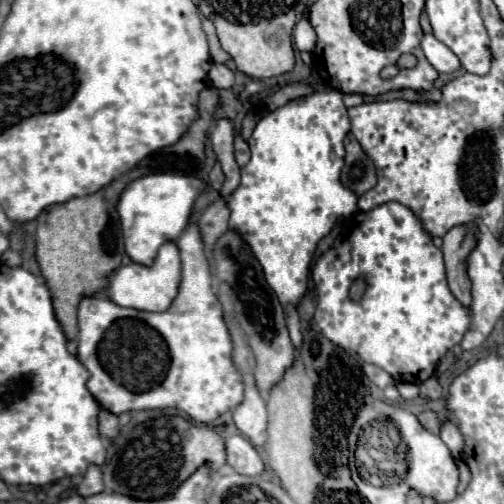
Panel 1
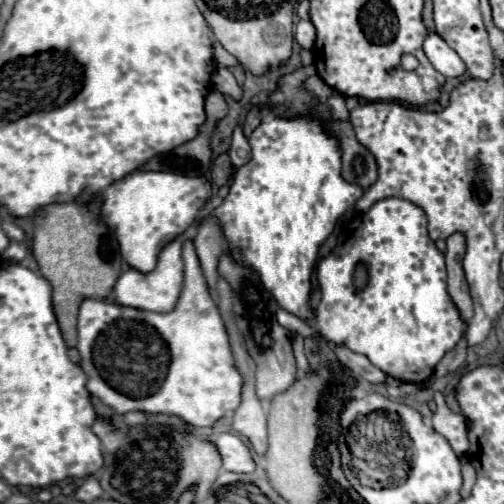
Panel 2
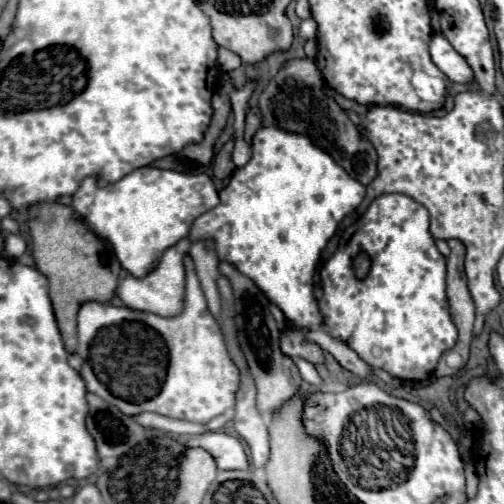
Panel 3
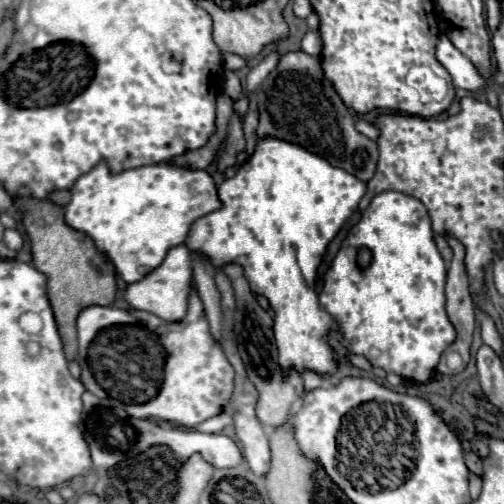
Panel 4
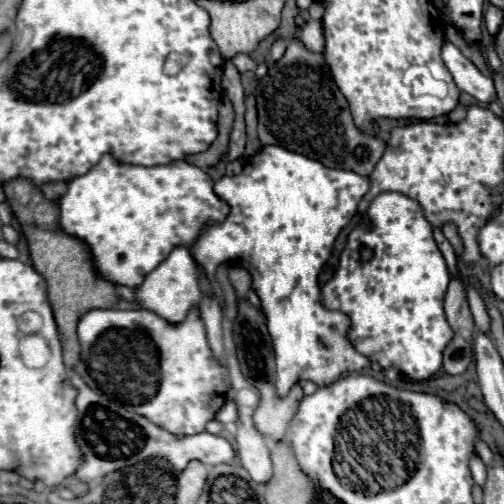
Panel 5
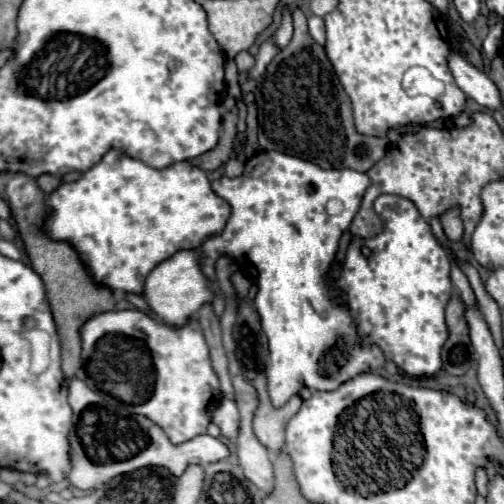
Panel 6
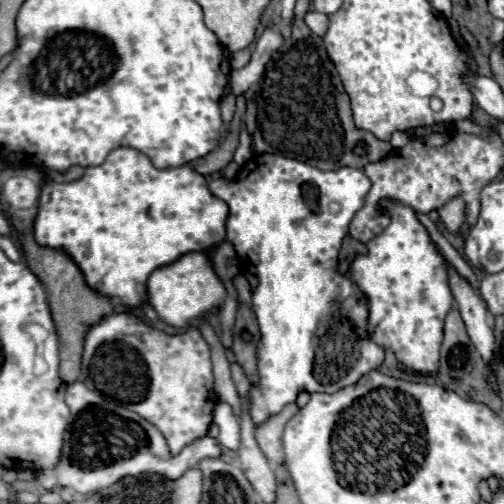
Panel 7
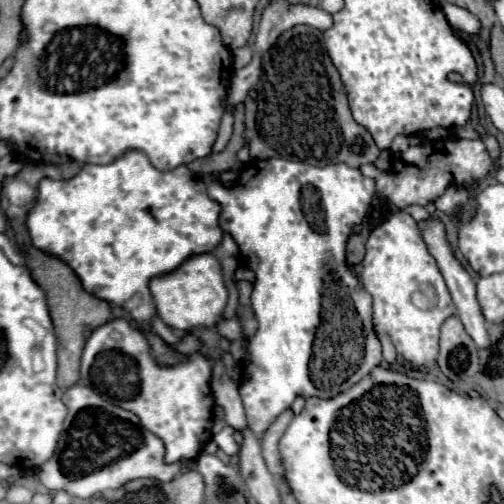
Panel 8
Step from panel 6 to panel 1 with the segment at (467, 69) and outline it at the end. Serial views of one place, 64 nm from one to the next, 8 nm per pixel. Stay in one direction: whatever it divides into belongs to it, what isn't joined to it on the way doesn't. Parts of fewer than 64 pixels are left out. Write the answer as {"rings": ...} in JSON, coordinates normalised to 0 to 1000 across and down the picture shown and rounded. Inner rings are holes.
{"rings":[[[845,67],[837,75],[837,99],[849,115],[849,123],[873,143],[873,147],[893,147],[917,135],[909,111],[881,87],[873,83],[861,67]]]}

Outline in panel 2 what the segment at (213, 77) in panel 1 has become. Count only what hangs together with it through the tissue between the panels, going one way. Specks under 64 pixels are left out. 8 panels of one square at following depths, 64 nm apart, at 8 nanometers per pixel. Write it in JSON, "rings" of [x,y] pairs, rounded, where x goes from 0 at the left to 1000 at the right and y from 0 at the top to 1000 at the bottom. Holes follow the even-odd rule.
{"rings":[[[431,135],[425,141],[425,171],[429,171],[429,179],[437,179],[440,187],[448,187],[464,198],[480,198],[480,179],[452,135]]]}

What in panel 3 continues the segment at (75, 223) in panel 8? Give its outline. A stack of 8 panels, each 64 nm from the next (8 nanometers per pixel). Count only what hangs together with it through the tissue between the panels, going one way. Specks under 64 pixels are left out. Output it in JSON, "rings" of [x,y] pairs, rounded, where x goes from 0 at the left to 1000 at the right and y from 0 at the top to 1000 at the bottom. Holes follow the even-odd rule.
{"rings":[[[286,329],[286,333],[274,333],[258,345],[250,345],[246,353],[238,353],[226,365],[198,369],[194,357],[198,357],[198,349],[175,349],[159,361],[159,373],[143,389],[143,417],[155,433],[163,433],[171,440],[171,448],[179,452],[179,460],[190,464],[190,472],[214,476],[222,484],[234,520],[266,552],[290,548],[310,528],[321,500],[329,492],[337,492],[341,484],[357,480],[361,472],[369,472],[381,440],[397,425],[421,417],[437,401],[433,381],[413,345],[365,345],[365,341]]]}

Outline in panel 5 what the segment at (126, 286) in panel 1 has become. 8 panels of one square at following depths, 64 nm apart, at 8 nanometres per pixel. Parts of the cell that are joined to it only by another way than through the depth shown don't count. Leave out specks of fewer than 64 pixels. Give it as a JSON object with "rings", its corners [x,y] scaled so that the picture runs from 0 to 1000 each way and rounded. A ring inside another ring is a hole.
{"rings":[[[361,488],[345,492],[345,500],[317,528],[310,528],[290,548],[290,556],[278,563],[278,571],[270,571],[266,579],[270,579],[270,591],[282,611],[294,611],[298,619],[313,623],[329,639],[357,643],[369,631],[369,623],[377,619],[377,611],[393,607],[401,599],[401,575],[397,575],[397,560],[393,560],[393,528],[389,528],[385,508],[377,504],[377,496],[361,492]]]}

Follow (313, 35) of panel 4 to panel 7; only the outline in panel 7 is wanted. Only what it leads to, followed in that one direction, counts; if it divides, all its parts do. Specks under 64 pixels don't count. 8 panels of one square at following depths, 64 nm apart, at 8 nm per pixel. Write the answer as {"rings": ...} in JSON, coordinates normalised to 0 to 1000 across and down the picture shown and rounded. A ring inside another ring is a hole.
{"rings":[[[611,20],[603,28],[603,44],[611,48],[611,56],[619,63],[627,63],[631,71],[643,71],[643,63],[651,60],[651,32],[639,28],[639,24],[627,24],[627,20]]]}

